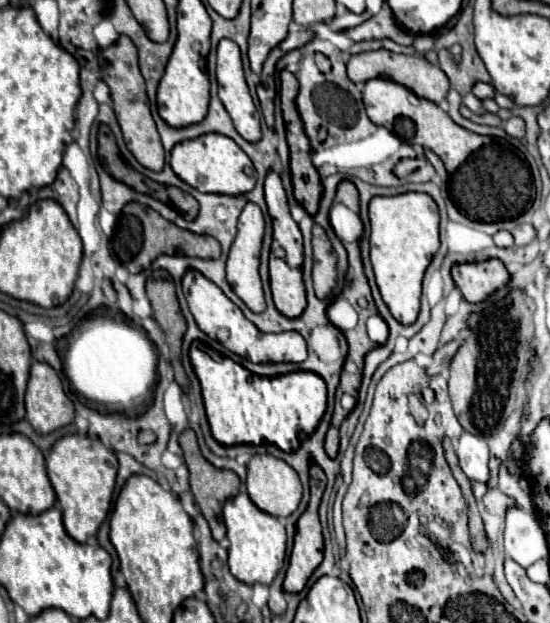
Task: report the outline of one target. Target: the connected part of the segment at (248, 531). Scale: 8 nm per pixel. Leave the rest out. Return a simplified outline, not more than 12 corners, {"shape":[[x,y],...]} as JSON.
{"shape":[[247,493],[223,505],[229,569],[271,585],[285,561],[285,527]]}

